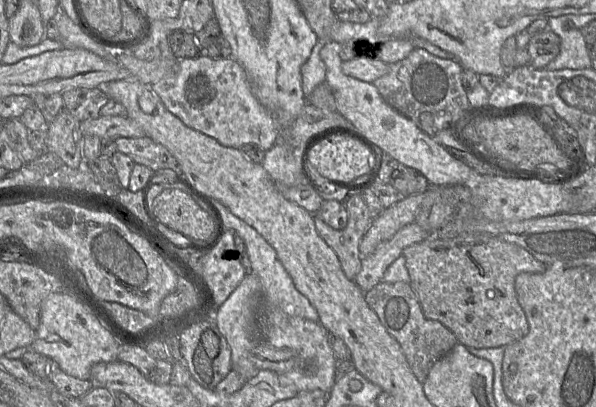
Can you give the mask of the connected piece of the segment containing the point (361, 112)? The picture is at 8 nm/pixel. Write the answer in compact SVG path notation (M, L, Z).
M336 41L327 42L320 50L320 57L325 64L326 83L334 95L337 112L349 121L371 142L379 146L402 165L419 171L431 186L471 185L477 180L475 170L458 159L451 150L436 142L409 118L392 108L380 95L377 88L343 73L342 60L339 56L343 45Z

